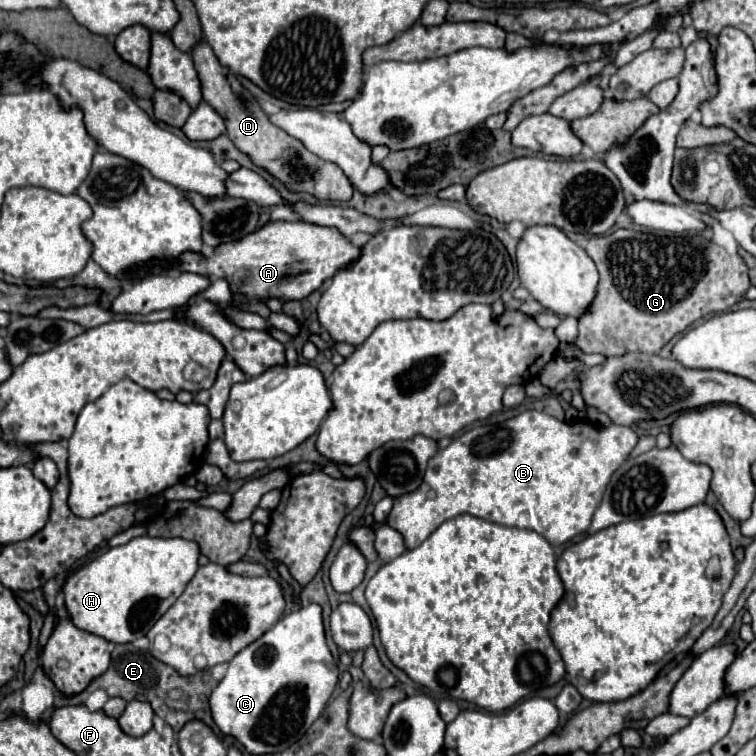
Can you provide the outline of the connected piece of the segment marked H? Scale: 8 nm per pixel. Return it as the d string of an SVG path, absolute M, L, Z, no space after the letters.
M135 537L125 545L113 547L103 555L95 557L83 569L73 573L65 585L65 607L69 611L75 627L99 635L111 643L131 643L137 637L145 637L145 633L155 625L155 621L177 601L177 597L185 591L187 583L197 571L199 545L187 539L161 539L161 537Z

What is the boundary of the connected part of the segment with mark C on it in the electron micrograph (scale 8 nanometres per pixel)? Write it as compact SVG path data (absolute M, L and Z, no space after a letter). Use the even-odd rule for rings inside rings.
M311 603L285 615L263 637L253 641L249 647L239 651L233 661L229 661L229 669L223 681L213 689L209 697L209 707L213 721L221 733L235 737L251 755L271 755L285 751L305 735L311 723L321 715L335 685L337 665L325 643L321 607Z

